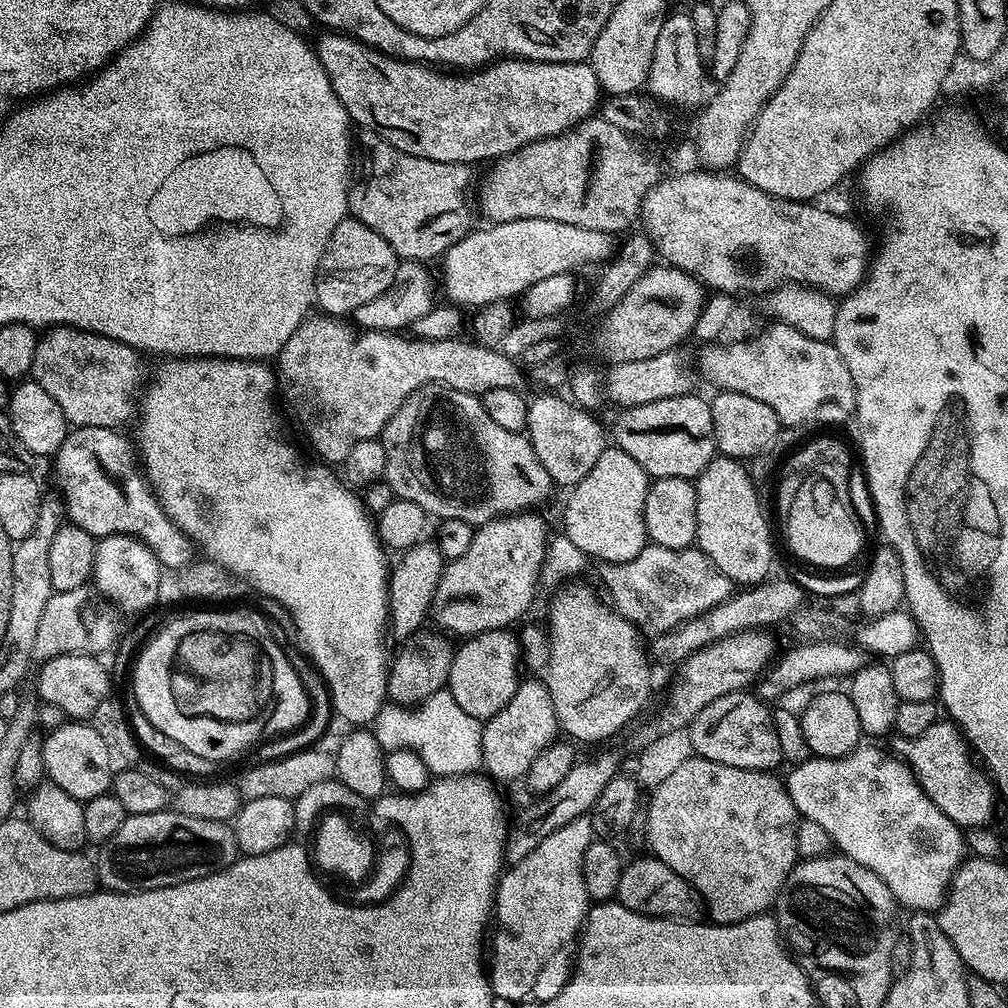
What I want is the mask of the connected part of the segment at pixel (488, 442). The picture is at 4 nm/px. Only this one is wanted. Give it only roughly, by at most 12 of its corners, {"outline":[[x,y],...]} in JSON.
{"outline":[[429,384],[382,433],[429,517],[528,514],[554,489],[527,435]]}

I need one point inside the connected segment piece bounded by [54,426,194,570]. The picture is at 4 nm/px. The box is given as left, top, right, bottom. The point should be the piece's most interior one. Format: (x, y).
(107, 493)

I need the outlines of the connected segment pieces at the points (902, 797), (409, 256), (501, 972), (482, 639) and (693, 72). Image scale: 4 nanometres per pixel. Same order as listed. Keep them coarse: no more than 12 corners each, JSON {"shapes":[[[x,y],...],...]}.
{"shapes":[[[880,748],[801,760],[801,817],[935,913],[964,832]],[[358,136],[348,210],[400,260],[473,231],[473,169]],[[591,815],[566,822],[496,885],[493,997],[584,926]],[[499,628],[453,651],[446,690],[482,722],[510,698],[522,645]],[[687,11],[664,17],[646,88],[668,106],[705,99]]]}

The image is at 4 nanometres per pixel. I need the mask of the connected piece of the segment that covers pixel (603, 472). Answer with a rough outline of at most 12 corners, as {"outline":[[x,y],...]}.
{"outline":[[615,446],[569,491],[563,535],[604,564],[649,543],[648,473]]}

